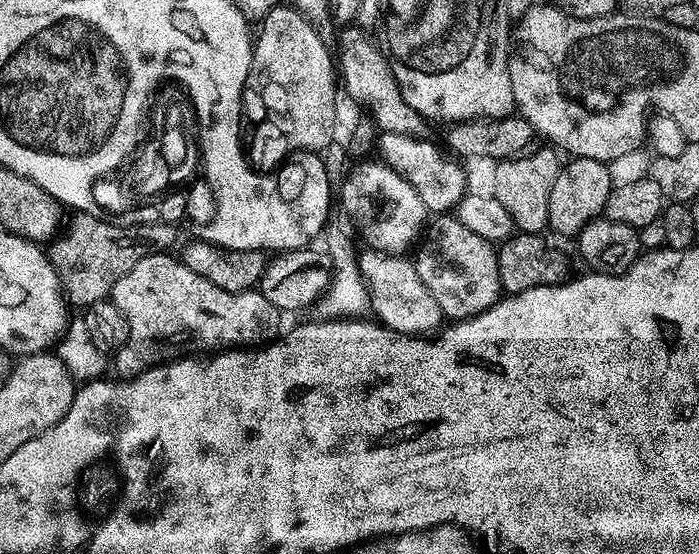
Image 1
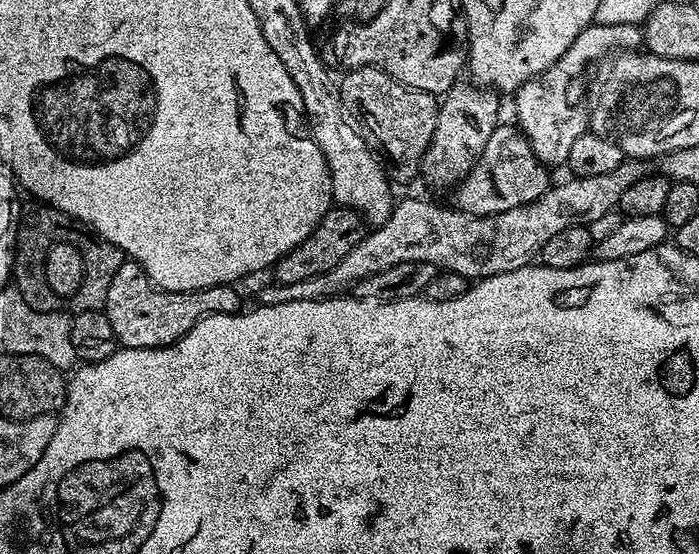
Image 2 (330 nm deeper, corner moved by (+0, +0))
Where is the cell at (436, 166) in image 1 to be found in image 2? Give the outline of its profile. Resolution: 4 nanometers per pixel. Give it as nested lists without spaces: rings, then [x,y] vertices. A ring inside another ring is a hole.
[[[504,122],[496,127],[475,166],[455,189],[457,192],[454,204],[460,211],[469,212],[471,216],[493,216],[499,212],[514,210],[520,204],[534,202],[548,191],[549,169],[534,154],[524,133],[509,124]]]

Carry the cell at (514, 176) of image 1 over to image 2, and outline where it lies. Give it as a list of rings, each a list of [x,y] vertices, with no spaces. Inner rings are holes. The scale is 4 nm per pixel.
[[[593,22],[582,30],[582,34],[578,34],[578,38],[574,38],[574,42],[570,42],[570,50],[566,50],[566,54],[562,54],[562,58],[558,58],[554,66],[550,66],[542,75],[534,77],[533,80],[527,80],[515,92],[517,120],[515,123],[530,142],[541,164],[567,165],[568,155],[575,140],[582,138],[582,134],[589,131],[589,113],[580,109],[580,99],[584,96],[580,79],[583,78],[584,71],[591,64],[598,63],[603,56],[610,55],[611,57],[617,50],[639,49],[643,42],[644,34],[641,25]]]

